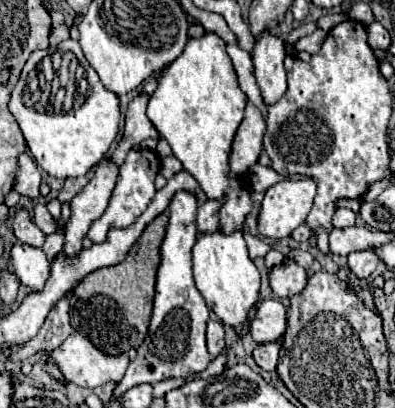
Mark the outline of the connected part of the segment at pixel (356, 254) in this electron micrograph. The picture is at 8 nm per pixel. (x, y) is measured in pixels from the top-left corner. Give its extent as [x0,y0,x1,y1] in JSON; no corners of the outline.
[347,247,379,277]

